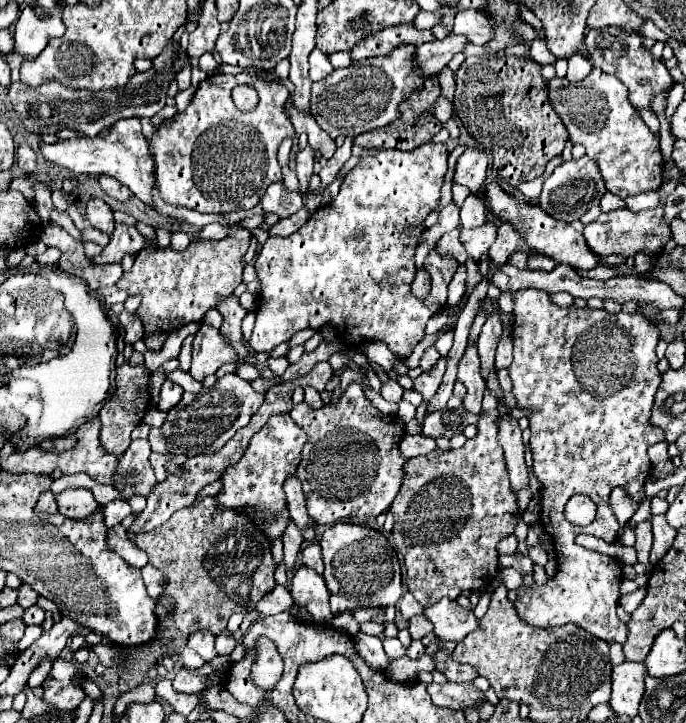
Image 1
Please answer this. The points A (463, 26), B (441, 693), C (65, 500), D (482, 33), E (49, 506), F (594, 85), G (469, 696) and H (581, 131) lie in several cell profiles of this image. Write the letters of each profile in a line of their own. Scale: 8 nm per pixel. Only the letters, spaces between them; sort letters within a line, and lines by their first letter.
A D
B G
C
E
F H

